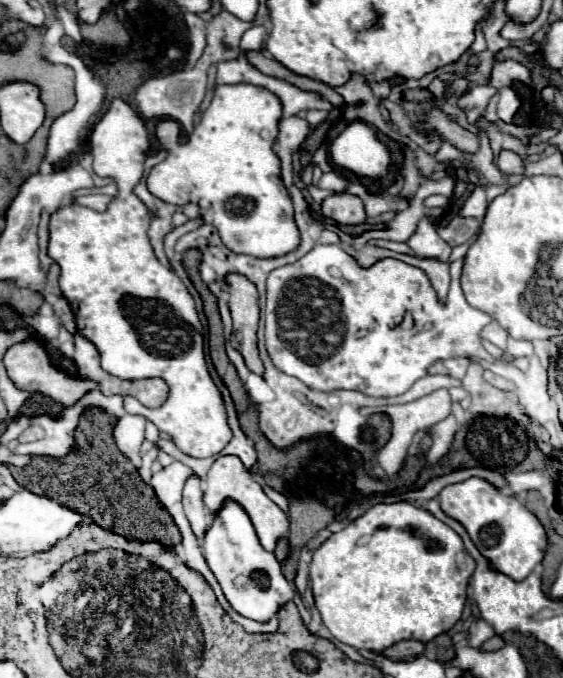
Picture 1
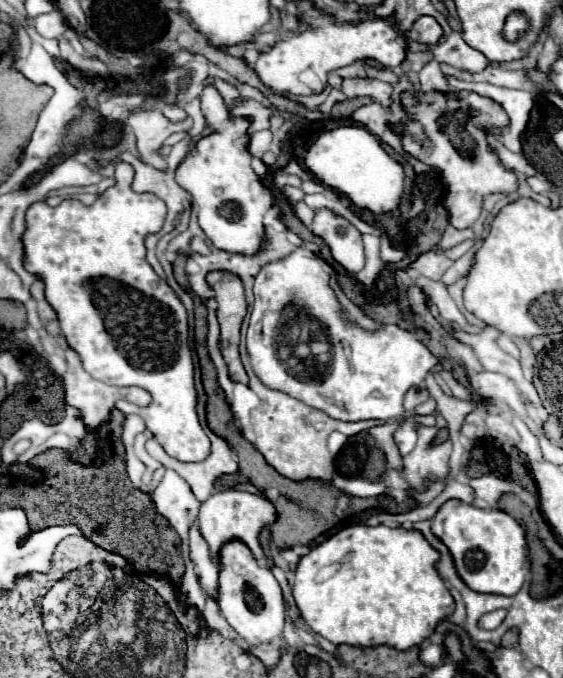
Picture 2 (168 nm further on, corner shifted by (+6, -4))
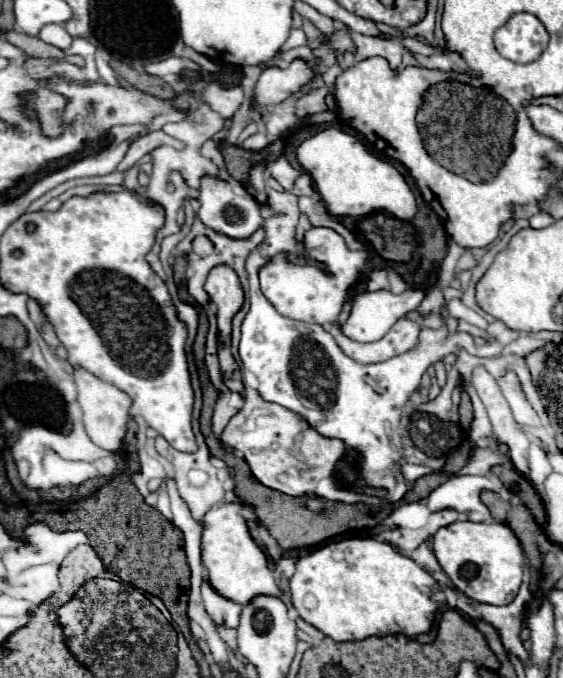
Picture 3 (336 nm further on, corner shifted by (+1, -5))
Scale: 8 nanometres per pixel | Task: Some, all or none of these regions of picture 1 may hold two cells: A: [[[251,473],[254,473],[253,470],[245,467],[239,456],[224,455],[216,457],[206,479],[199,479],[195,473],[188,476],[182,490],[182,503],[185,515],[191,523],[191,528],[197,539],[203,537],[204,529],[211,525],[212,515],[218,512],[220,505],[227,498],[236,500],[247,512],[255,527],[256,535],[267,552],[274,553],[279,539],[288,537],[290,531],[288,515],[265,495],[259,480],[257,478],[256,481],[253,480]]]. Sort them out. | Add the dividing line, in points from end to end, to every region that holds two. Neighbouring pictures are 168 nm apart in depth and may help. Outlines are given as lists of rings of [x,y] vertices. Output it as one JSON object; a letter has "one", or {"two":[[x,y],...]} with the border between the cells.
{"A":{"two":[[203,480],[204,504],[213,513]]}}

